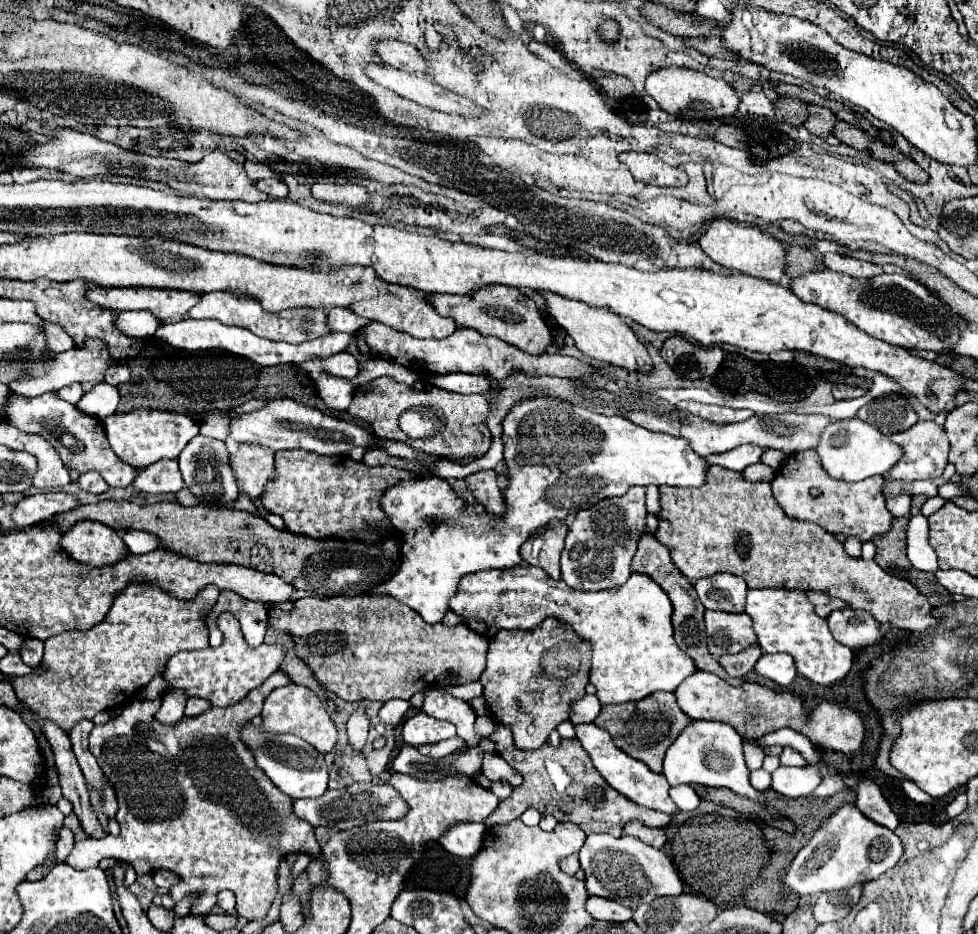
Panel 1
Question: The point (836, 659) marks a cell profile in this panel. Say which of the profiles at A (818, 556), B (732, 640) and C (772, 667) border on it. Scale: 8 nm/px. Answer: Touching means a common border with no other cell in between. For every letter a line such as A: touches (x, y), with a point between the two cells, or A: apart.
A: touches (779, 587)
B: touches (752, 626)
C: touches (784, 653)

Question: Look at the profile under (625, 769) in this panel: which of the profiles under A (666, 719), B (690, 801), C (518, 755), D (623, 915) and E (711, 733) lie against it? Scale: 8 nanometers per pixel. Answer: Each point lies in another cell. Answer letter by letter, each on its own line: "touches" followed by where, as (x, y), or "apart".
A: touches (625, 751)
B: touches (672, 799)
C: touches (614, 788)
D: apart
E: touches (666, 779)

